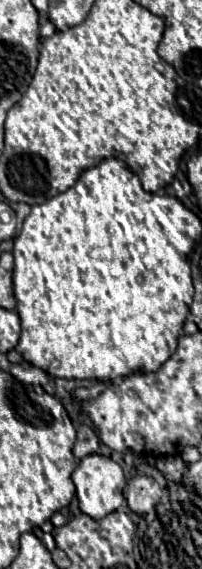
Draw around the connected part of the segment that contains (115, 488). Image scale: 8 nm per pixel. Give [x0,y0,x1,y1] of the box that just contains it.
[72,455,124,519]

